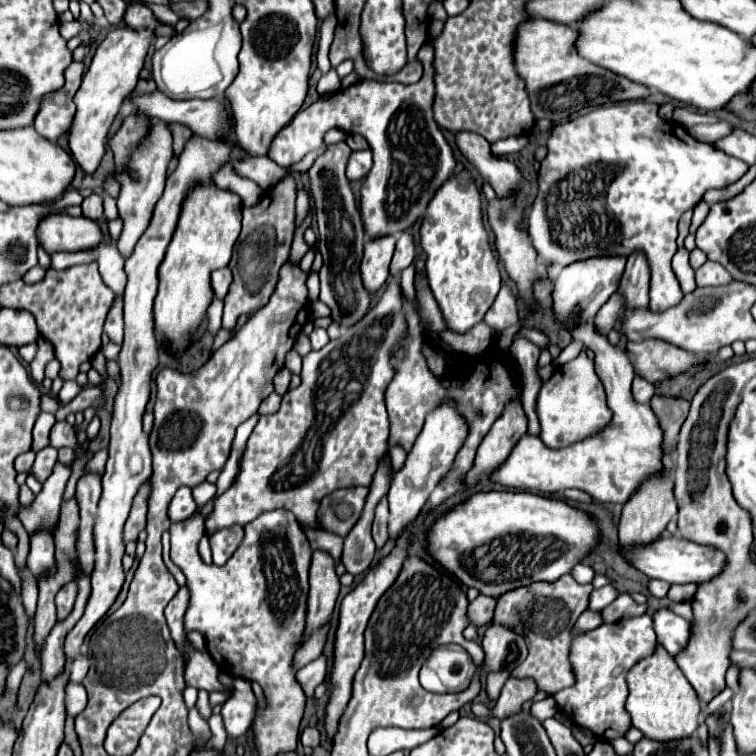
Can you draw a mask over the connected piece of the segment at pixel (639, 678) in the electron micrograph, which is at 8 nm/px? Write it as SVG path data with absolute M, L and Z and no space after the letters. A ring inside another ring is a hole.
M661 643L655 645L651 657L641 659L629 669L627 673L629 697L625 709L631 715L631 723L649 739L667 741L667 739L689 737L697 729L697 717L701 705L697 693L693 691L693 687L689 687L689 681L685 679L685 675L681 675L677 663L673 663L673 657L659 645Z

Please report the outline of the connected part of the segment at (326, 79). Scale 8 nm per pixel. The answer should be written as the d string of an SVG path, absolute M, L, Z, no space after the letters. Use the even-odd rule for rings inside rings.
M332 68L327 74L323 75L318 84L317 84L317 92L321 93L335 93L341 88L341 81L337 75L336 69Z

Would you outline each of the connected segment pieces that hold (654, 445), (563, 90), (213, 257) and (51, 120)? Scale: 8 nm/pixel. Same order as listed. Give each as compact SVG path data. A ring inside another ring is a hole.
M585 323L571 333L595 353L595 371L601 377L607 391L607 405L613 411L611 423L605 427L603 437L591 437L573 443L565 449L549 449L539 437L523 435L509 459L491 475L493 481L515 487L521 491L535 491L541 495L551 495L559 489L581 489L593 499L603 503L627 503L629 495L645 483L647 477L657 477L665 473L663 467L663 431L657 423L657 415L649 405L635 403L631 397L631 381L635 369L621 347L609 343L607 335L599 333L595 323Z
M533 19L519 27L517 31L517 47L515 47L515 69L525 79L531 111L537 119L551 119L553 123L565 123L571 115L621 101L639 101L651 95L641 83L631 83L621 75L613 75L613 71L603 69L587 59L577 55L577 35L579 31L569 25L553 23L549 19Z
M195 183L191 191L187 191L177 229L167 247L167 255L159 265L159 293L153 309L157 339L167 341L171 353L185 351L187 339L191 339L191 333L203 323L213 299L209 275L229 263L239 231L241 199L237 193L219 189L211 183Z
M73 61L65 71L65 85L59 91L53 91L43 97L33 127L45 139L57 141L61 135L69 131L75 115L73 95L81 85L81 77L83 77L83 63Z

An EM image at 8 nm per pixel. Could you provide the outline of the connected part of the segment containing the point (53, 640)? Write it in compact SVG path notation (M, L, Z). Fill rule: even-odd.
M81 575L81 577L77 579L77 585L79 585L79 593L77 593L73 611L69 613L69 617L65 617L65 619L61 619L61 621L57 621L57 623L53 625L53 631L49 631L49 635L45 637L45 647L41 649L43 679L47 679L47 681L57 677L65 666L63 641L65 641L67 631L69 631L69 629L79 621L79 617L83 615L83 609L85 609L89 591L91 591L89 575Z

